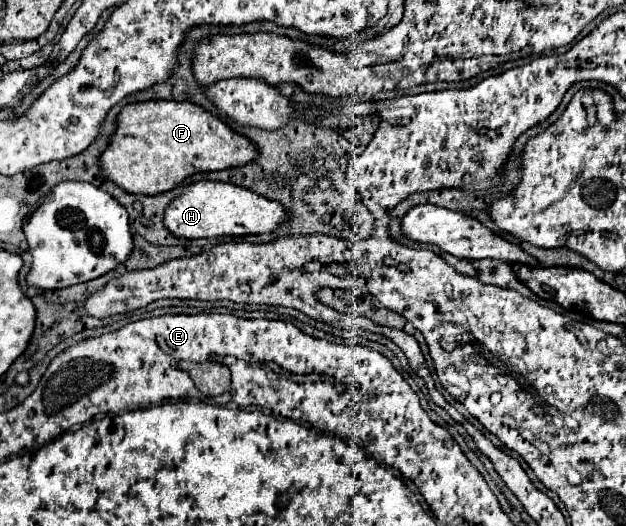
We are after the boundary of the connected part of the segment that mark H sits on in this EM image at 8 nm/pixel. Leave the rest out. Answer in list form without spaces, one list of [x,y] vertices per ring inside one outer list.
[[[195,181],[187,185],[179,193],[179,197],[175,197],[167,205],[163,213],[163,225],[167,227],[167,231],[183,239],[269,233],[277,225],[281,225],[285,219],[287,219],[287,213],[281,203],[259,197],[253,191],[237,187],[233,183],[221,183],[221,181]]]

